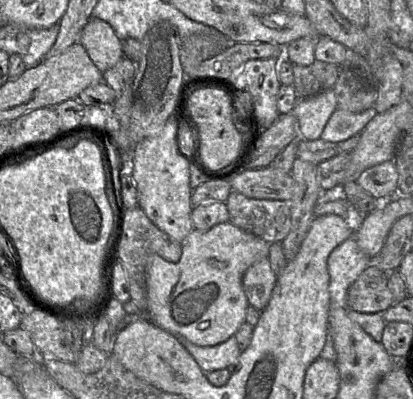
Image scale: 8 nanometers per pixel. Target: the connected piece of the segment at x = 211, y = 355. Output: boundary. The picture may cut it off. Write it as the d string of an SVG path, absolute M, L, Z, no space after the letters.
M235 335L221 344L205 347L197 346L183 336L174 336L188 350L203 372L210 373L222 369L234 372L241 355Z

